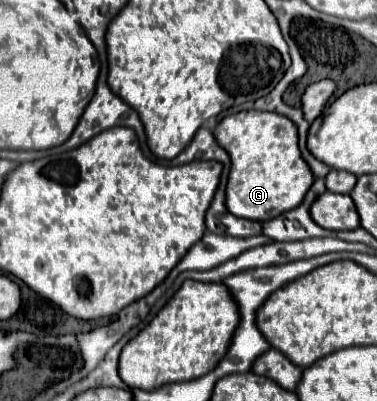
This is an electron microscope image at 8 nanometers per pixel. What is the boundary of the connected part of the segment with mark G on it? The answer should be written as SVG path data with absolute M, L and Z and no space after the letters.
M261 110L231 114L217 124L215 138L227 148L233 162L227 184L227 210L235 216L267 222L299 206L315 182L299 150L297 126L283 114Z

